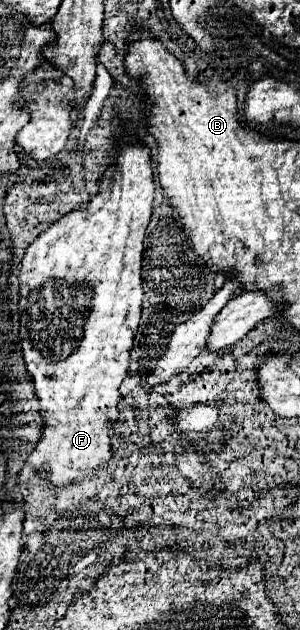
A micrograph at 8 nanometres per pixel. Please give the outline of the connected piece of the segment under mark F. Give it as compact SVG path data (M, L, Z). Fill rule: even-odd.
M122 130L122 134L118 136L118 156L116 156L116 166L108 166L102 180L100 180L100 188L96 192L96 196L88 202L88 204L80 204L74 212L68 212L66 216L62 216L60 220L56 220L46 232L42 232L28 248L26 254L22 258L22 268L20 268L20 334L26 338L26 346L22 346L24 352L24 360L26 360L26 368L28 374L36 386L36 396L40 398L40 414L44 420L44 432L40 442L36 444L34 452L28 456L18 482L28 482L36 472L46 470L50 476L50 484L54 486L64 486L70 482L76 482L84 476L88 476L94 468L98 468L100 464L110 460L110 426L112 422L118 418L118 402L120 402L120 384L124 380L124 376L128 374L128 358L130 358L130 350L134 344L134 336L140 324L140 312L142 312L142 252L144 252L144 234L150 222L150 214L152 214L152 202L154 202L154 170L152 170L152 154L150 148L140 144L128 130Z

